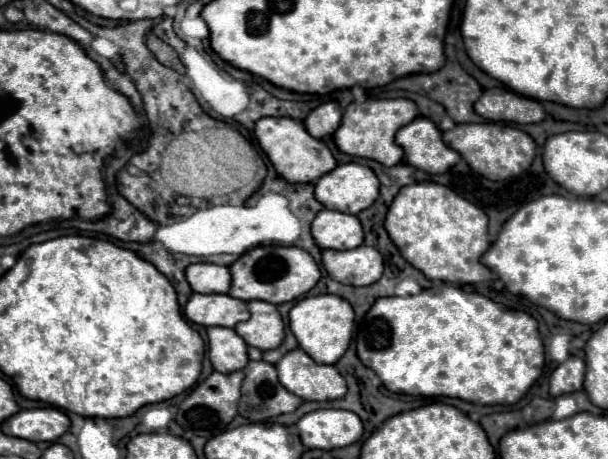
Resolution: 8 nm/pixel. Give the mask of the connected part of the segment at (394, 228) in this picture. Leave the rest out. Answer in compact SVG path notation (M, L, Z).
M423 181L401 187L389 205L385 229L403 259L419 269L427 279L471 285L491 281L491 271L479 261L489 249L487 215L445 185Z

